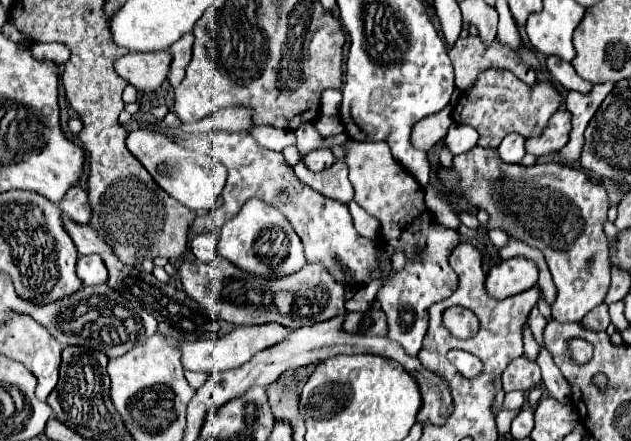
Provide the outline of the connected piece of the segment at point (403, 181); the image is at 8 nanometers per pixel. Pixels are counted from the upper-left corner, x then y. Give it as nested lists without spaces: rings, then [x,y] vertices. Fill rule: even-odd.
[[[347,136],[341,146],[345,150],[345,164],[349,166],[349,180],[355,188],[355,202],[379,218],[383,248],[389,250],[389,254],[393,250],[405,250],[407,254],[405,268],[377,292],[377,302],[387,314],[387,338],[399,342],[409,356],[417,356],[427,332],[429,306],[449,298],[459,286],[459,278],[455,270],[451,270],[447,256],[449,250],[461,242],[461,236],[441,224],[433,224],[433,216],[423,204],[421,184],[399,162],[395,162],[385,142],[357,142]],[[415,248],[423,250],[419,260],[413,260]]]

